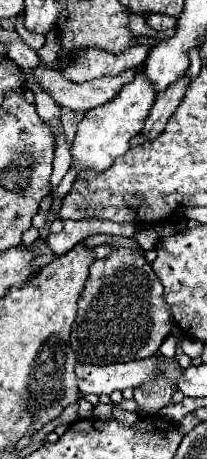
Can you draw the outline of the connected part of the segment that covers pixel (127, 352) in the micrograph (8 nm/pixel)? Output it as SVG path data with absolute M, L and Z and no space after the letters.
M118 247L118 249L112 249L108 257L94 261L90 265L90 277L84 285L84 293L80 293L78 315L72 325L70 345L72 345L72 351L78 355L76 361L90 363L90 365L146 359L156 355L158 347L162 345L166 335L172 331L172 327L174 323L170 321L170 311L162 297L162 283L154 275L150 263L144 259L140 251L132 247Z

